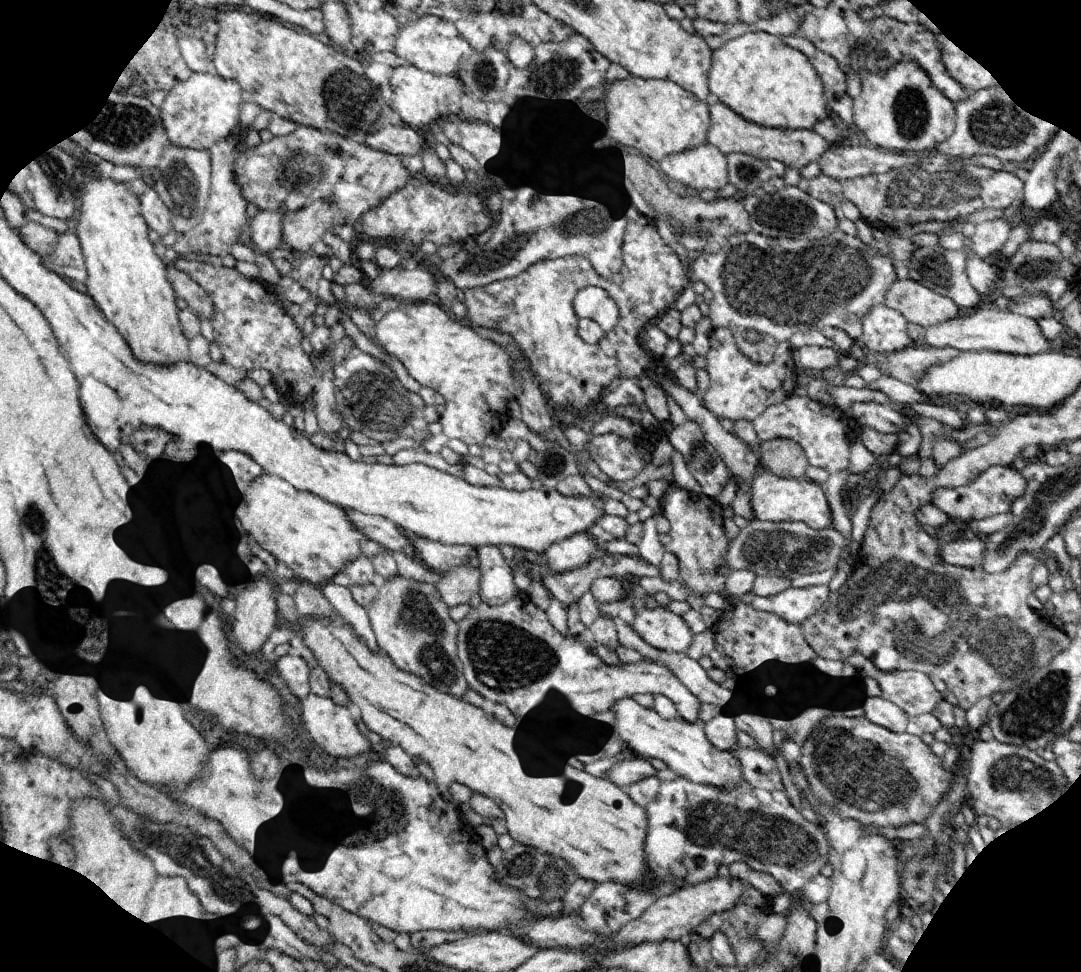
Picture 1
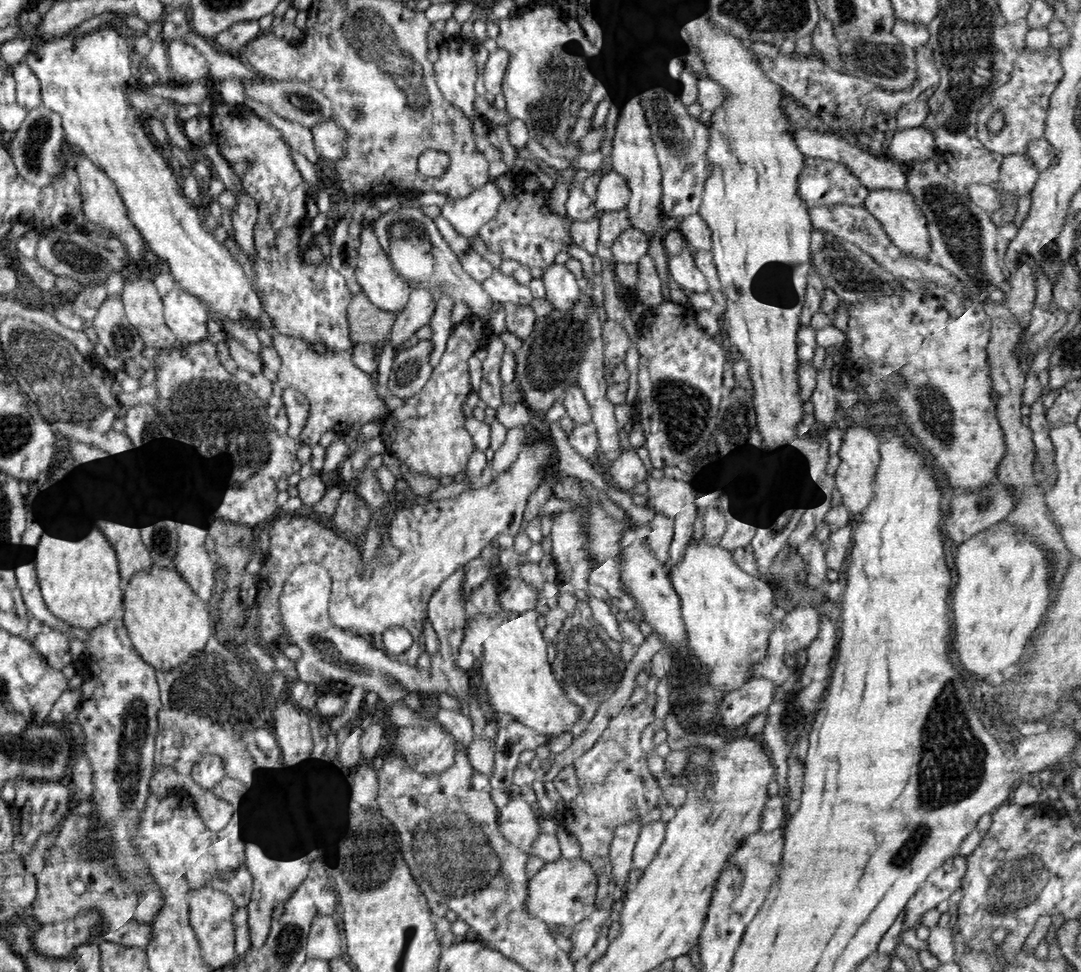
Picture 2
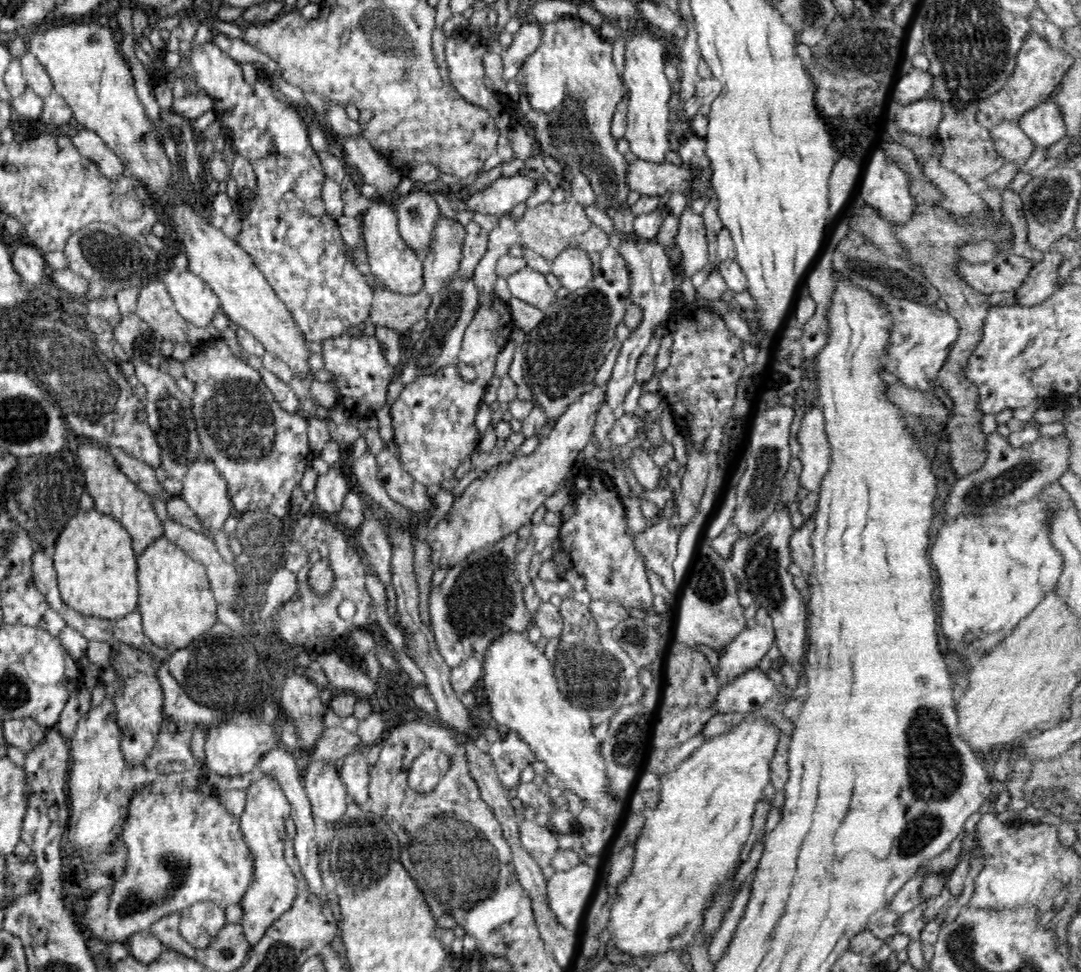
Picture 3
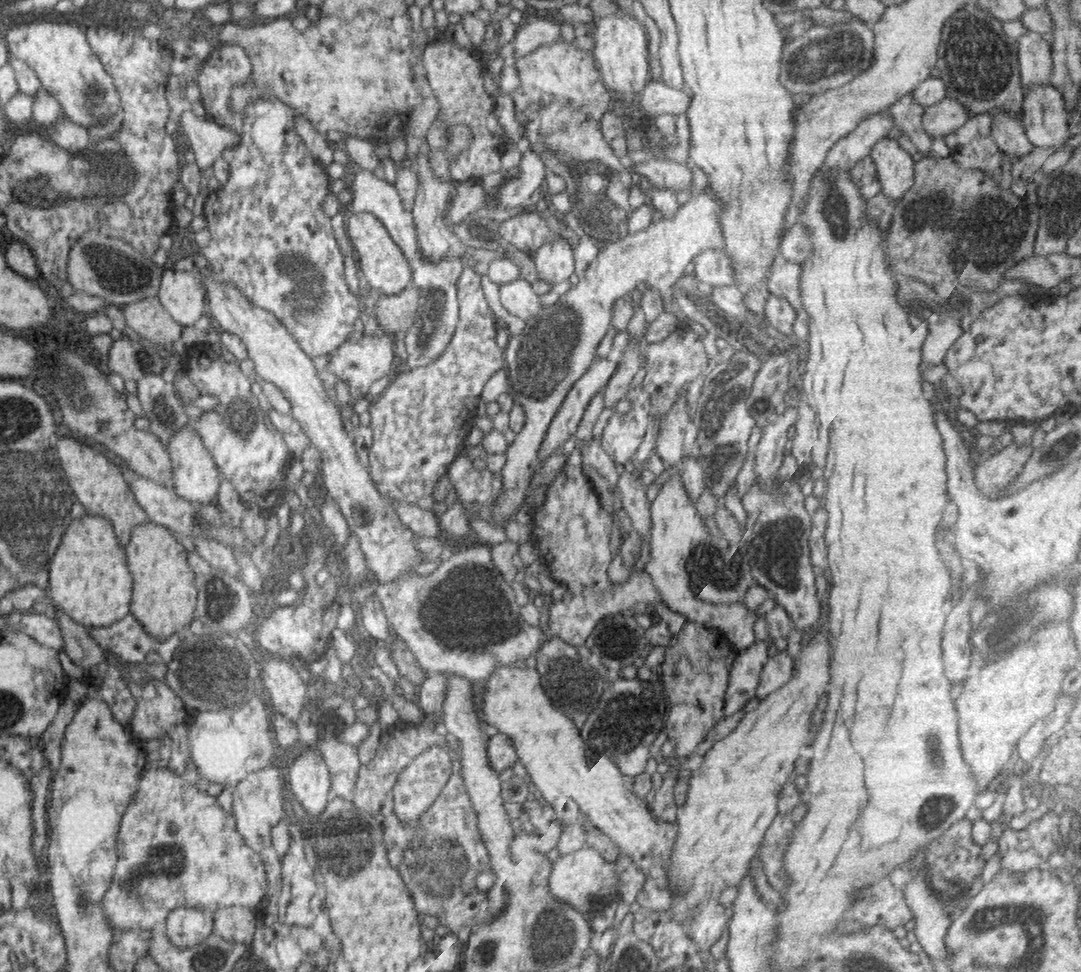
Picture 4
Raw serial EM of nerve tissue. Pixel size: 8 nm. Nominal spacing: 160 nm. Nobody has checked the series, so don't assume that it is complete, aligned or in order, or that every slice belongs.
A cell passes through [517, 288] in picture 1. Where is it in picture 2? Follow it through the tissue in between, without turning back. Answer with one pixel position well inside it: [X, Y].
[435, 540]

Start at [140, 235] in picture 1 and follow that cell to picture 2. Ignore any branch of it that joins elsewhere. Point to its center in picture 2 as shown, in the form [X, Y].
[661, 920]

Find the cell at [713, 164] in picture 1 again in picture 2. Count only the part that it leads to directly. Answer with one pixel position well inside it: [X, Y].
[193, 561]

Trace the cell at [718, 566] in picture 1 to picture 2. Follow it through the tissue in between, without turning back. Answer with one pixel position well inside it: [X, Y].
[429, 432]

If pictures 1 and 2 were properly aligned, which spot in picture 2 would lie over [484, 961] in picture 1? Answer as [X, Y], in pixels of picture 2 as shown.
[936, 241]

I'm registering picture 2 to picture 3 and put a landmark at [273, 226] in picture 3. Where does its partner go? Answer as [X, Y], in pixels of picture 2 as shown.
[258, 233]

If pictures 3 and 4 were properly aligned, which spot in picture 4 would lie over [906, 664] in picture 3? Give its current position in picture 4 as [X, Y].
[919, 658]

